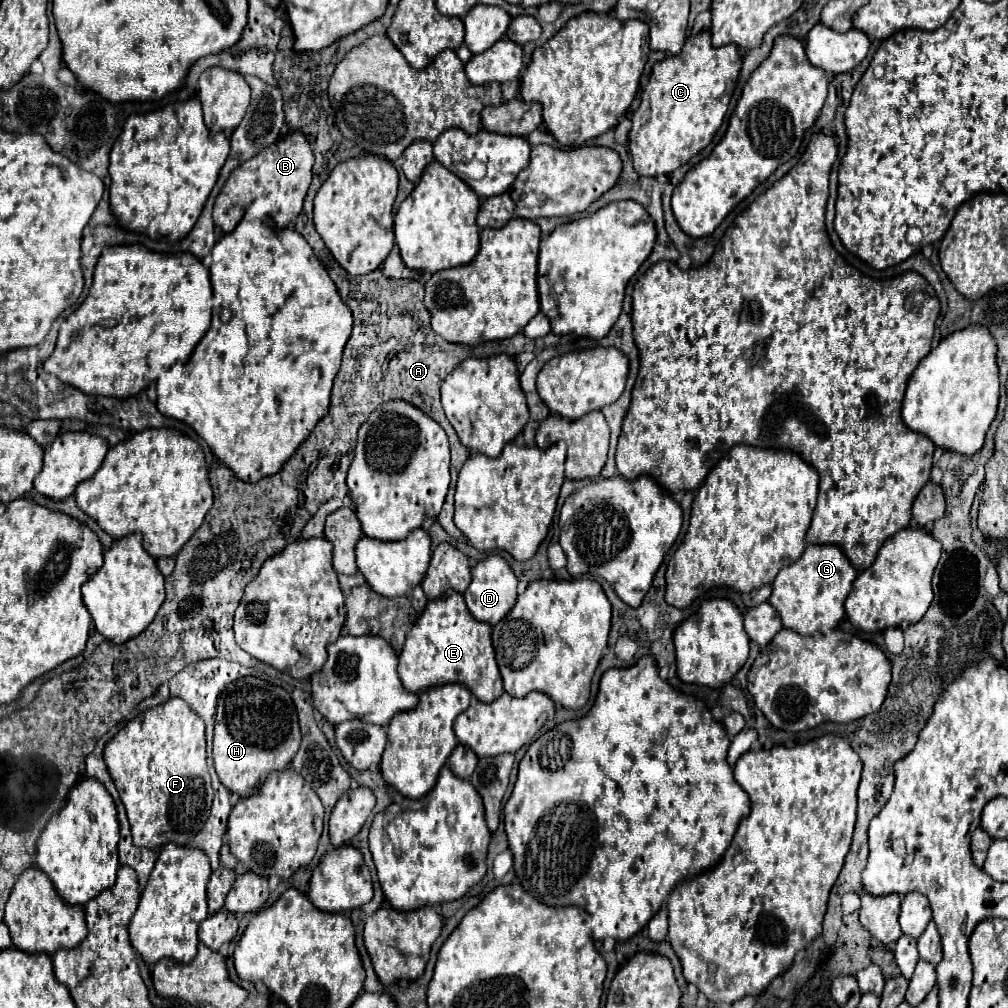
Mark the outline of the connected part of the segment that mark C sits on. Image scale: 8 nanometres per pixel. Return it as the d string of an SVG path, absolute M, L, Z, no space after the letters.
M702 30L698 34L692 34L686 38L686 44L680 54L666 56L664 60L656 62L652 68L652 76L642 92L640 108L632 114L632 130L630 130L630 156L634 170L642 176L662 176L670 174L676 168L684 166L692 156L696 156L700 150L704 150L716 130L722 126L722 120L728 110L728 102L732 98L738 74L742 68L742 58L738 54L738 48L734 44L728 46L712 46L710 30Z

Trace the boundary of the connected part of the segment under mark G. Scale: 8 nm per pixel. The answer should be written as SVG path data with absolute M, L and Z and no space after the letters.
M810 544L798 560L776 574L768 602L778 610L786 628L800 634L820 634L836 628L844 618L844 600L848 598L856 576L858 570L852 568L840 548L834 544Z

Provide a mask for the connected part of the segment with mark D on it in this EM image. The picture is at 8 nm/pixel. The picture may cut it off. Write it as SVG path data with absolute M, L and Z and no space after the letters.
M492 554L472 568L472 582L464 592L464 600L476 620L484 620L494 626L508 614L508 610L516 602L516 588L518 588L518 578L514 576L510 564L502 556Z

